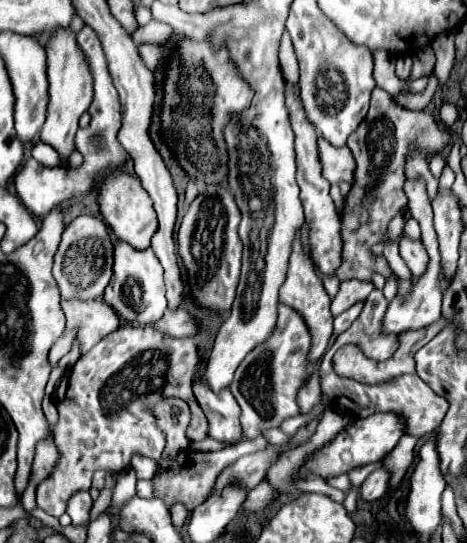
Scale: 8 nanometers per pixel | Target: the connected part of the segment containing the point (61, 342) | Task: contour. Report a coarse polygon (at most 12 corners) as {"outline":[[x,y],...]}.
{"outline":[[64,331],[50,349],[48,361],[56,367],[60,357],[70,351],[74,331]]}

